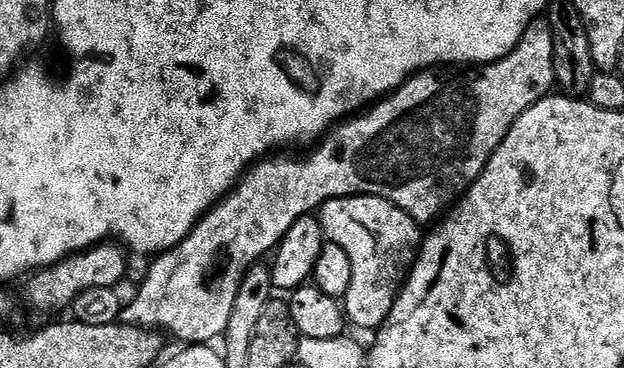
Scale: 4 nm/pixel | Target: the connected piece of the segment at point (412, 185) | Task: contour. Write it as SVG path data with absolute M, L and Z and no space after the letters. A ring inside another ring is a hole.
M537 18L532 21L532 25L526 30L526 34L522 34L522 38L518 42L518 46L510 54L506 54L500 60L495 60L493 64L481 64L472 66L467 69L468 72L464 76L464 80L456 80L456 76L452 70L429 70L427 72L417 72L411 76L406 83L398 90L394 90L384 99L376 101L367 110L335 125L311 149L313 150L309 156L288 156L292 154L272 154L267 158L261 158L236 181L235 188L216 205L212 211L200 217L200 220L194 226L194 230L186 237L178 246L174 246L169 252L161 252L151 261L152 264L148 268L148 273L144 276L144 281L140 284L140 289L136 292L136 300L132 300L123 305L122 320L125 324L133 324L139 328L155 328L161 333L173 336L176 340L184 340L185 345L207 344L219 341L224 335L226 326L230 326L230 314L234 311L234 298L238 298L238 290L244 281L244 275L247 274L249 268L253 264L263 261L264 255L275 253L280 247L280 243L284 240L284 236L294 226L294 222L298 222L304 216L311 216L328 200L337 200L343 196L377 196L386 202L390 202L394 206L401 208L409 218L415 220L421 226L431 225L433 222L439 221L459 201L460 197L468 191L469 186L481 176L485 166L490 162L492 152L498 150L498 146L506 138L506 134L514 126L514 122L526 110L530 110L530 106L534 106L543 100L545 96L553 91L556 83L556 75L554 74L554 34L552 28L548 24L547 19Z

